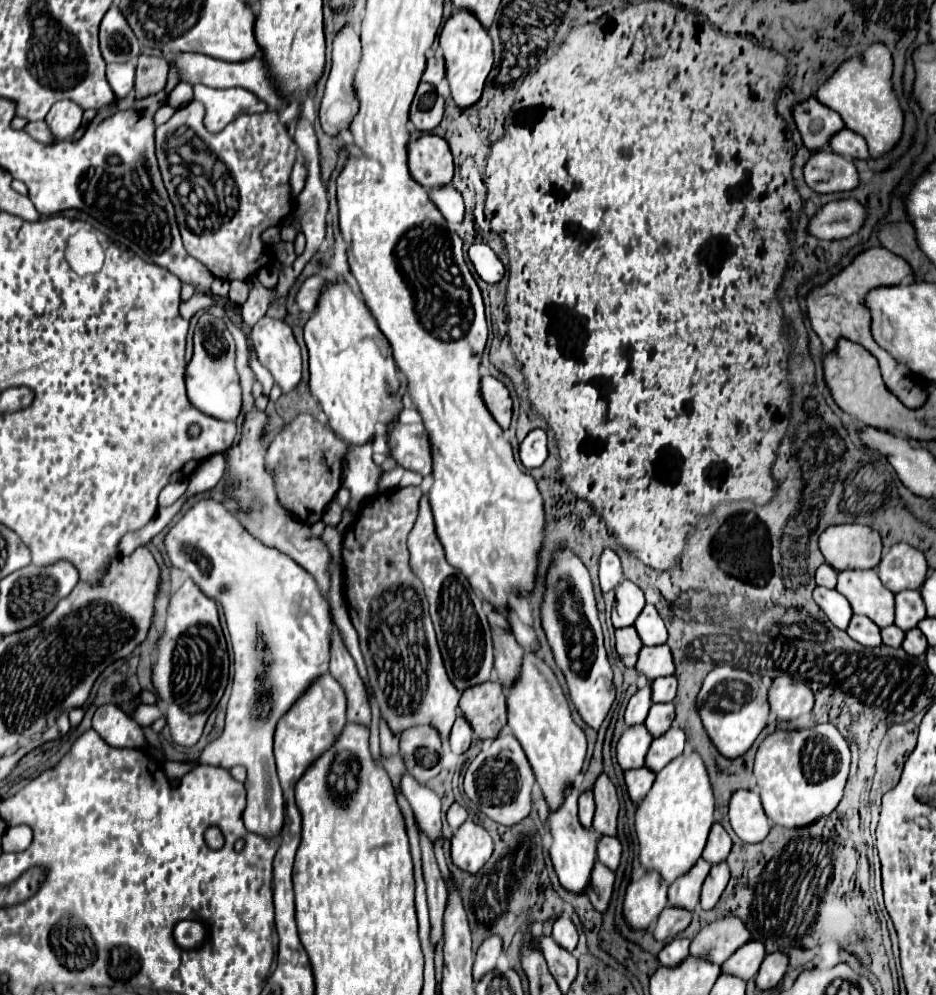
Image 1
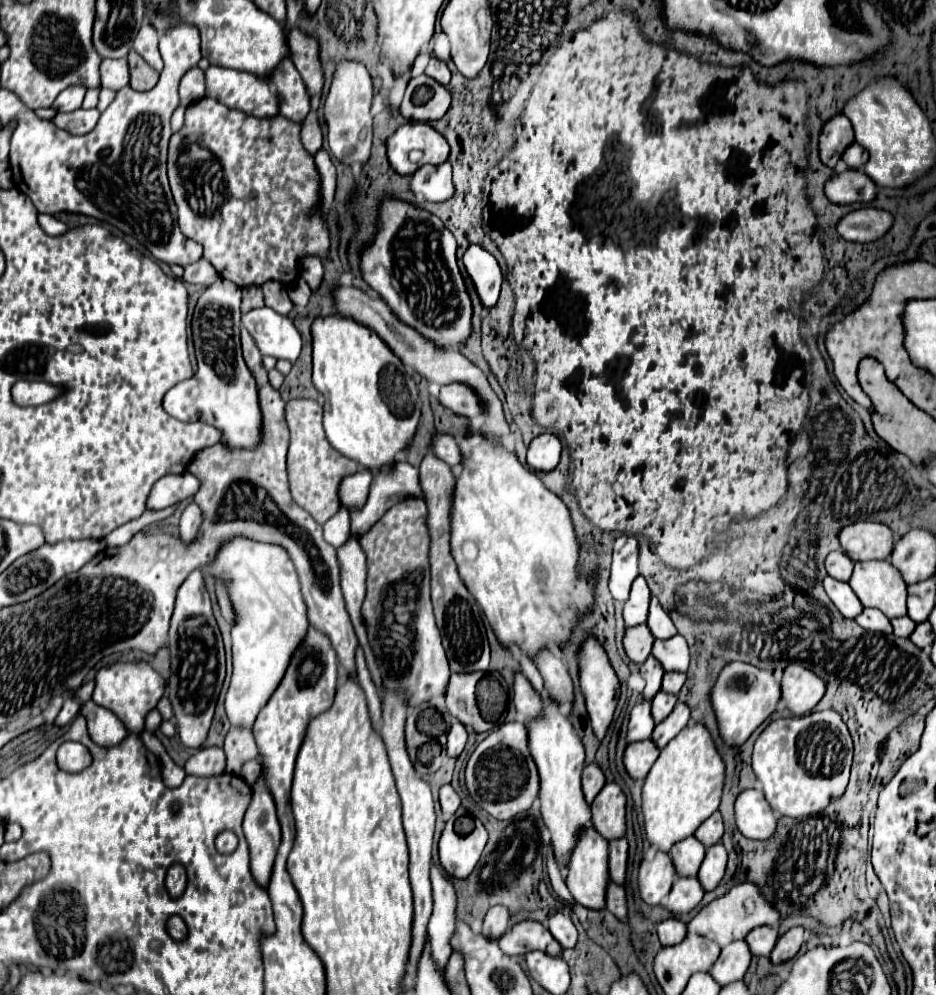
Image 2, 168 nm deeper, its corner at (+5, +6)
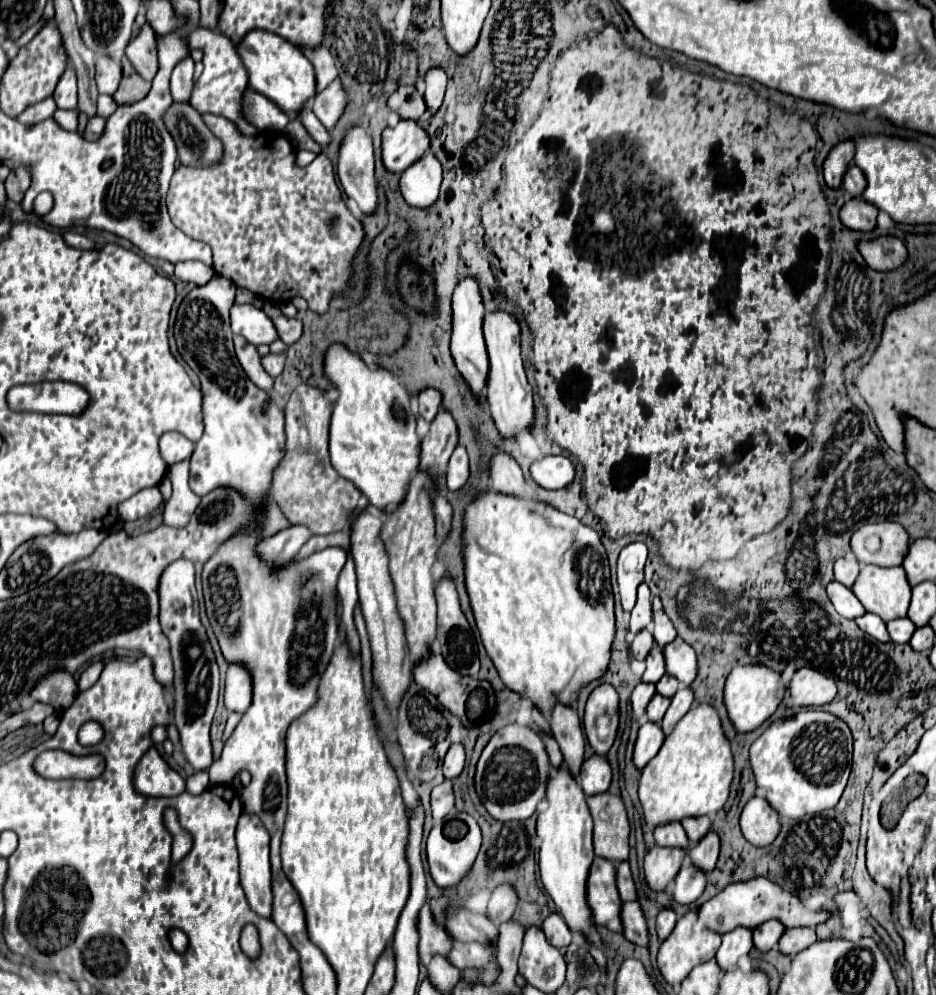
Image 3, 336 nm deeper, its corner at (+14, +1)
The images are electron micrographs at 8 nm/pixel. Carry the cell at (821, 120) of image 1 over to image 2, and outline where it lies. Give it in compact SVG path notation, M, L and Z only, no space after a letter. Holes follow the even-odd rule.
M844 114L834 116L834 120L830 120L822 134L820 134L820 160L834 168L836 162L842 158L844 150L854 142L854 130L850 120Z

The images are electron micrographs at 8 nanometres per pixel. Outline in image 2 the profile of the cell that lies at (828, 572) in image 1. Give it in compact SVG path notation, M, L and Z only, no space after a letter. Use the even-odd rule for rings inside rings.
M836 550L836 552L828 554L826 570L830 576L834 576L838 580L850 580L852 570L854 570L854 562L850 560L850 556L844 550Z

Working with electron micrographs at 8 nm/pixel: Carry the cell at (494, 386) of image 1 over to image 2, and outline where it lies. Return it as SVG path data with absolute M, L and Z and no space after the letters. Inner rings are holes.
M466 384L442 386L438 400L450 412L454 412L458 416L466 416L472 422L476 422L476 418L482 416L482 408L478 404L478 396L474 396L474 392L470 388L466 388Z

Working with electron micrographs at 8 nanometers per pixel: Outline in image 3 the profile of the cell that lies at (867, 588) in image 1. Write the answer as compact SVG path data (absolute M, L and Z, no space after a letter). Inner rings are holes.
M863 565L851 591L857 595L865 611L879 615L885 623L905 617L911 587L901 567Z

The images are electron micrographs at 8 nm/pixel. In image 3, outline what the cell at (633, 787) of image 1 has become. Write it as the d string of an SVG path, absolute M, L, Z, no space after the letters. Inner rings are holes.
M651 721L643 723L635 741L635 749L633 749L633 765L637 769L643 769L651 761L651 757L657 755L663 741L665 737L657 723L651 723Z

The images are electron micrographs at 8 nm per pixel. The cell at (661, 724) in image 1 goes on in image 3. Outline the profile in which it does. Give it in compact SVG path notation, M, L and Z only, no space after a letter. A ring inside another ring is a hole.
M657 693L657 695L651 699L649 707L647 707L647 717L649 717L649 721L661 723L661 719L663 719L663 715L665 715L669 703L671 703L669 699L665 699L665 697L661 697L661 695Z

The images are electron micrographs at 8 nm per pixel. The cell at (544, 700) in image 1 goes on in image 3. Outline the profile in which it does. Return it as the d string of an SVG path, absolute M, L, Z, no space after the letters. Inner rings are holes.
M561 765L561 769L551 771L549 785L545 789L545 799L549 801L547 811L537 815L537 837L541 839L539 851L539 871L545 891L551 895L557 911L567 921L569 929L587 935L587 927L591 921L591 911L585 901L585 881L589 873L589 865L595 857L591 831L593 821L585 803L585 795L581 795L581 787L577 779Z

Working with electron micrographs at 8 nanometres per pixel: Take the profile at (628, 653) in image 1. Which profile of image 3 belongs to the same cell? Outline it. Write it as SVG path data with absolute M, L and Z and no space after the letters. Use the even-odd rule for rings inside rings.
M643 629L631 641L631 655L635 659L645 659L647 653L649 653L649 649L651 649L651 645L653 645L653 635L647 629Z

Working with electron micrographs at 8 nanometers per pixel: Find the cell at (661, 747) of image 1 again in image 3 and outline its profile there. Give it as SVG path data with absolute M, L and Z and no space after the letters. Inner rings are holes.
M681 687L681 689L673 695L671 705L669 705L669 709L667 709L667 713L665 713L663 721L661 721L661 729L663 729L665 737L671 735L673 727L677 725L677 721L691 709L691 703L693 703L693 691L691 691L689 687Z

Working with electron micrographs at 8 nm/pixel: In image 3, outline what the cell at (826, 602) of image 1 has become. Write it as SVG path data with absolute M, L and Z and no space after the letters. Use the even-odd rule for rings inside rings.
M831 581L831 583L825 587L825 591L827 591L827 597L829 597L829 601L833 603L835 611L837 611L841 617L845 617L845 619L855 619L855 617L861 617L861 615L865 613L863 605L859 603L859 599L853 595L853 591L851 591L849 587L845 587L845 585L837 583L837 581Z

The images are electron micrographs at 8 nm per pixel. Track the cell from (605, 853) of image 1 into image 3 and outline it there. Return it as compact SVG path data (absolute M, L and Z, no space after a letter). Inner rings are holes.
M627 861L617 863L617 889L619 889L621 901L635 901L637 895L635 895L635 885L633 885L633 877Z

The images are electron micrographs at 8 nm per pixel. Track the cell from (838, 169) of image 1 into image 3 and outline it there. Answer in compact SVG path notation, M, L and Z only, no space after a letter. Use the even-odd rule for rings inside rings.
M851 197L849 201L843 203L843 207L839 209L839 219L845 227L849 229L857 229L857 231L869 231L875 227L875 219L877 219L877 207L873 207L871 203L863 201L861 197Z

